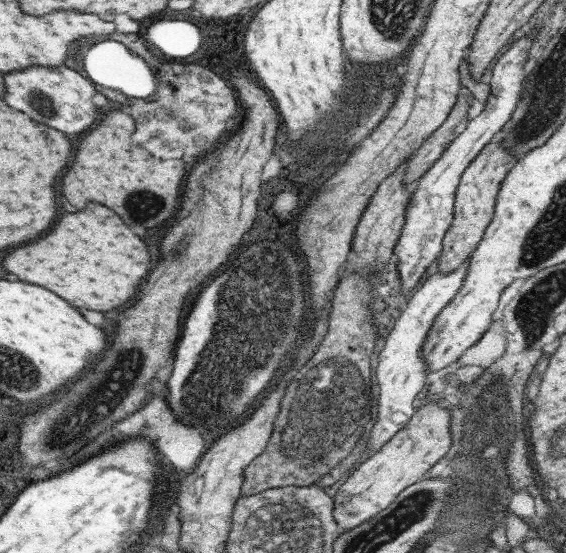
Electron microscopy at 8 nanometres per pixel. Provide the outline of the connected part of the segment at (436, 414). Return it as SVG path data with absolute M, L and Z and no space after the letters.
M425 402L405 428L400 429L383 448L351 472L334 498L334 518L338 523L339 533L352 530L376 516L393 503L406 487L417 483L428 469L445 458L451 445L456 444L451 435L450 410L449 407L442 407L439 402Z

